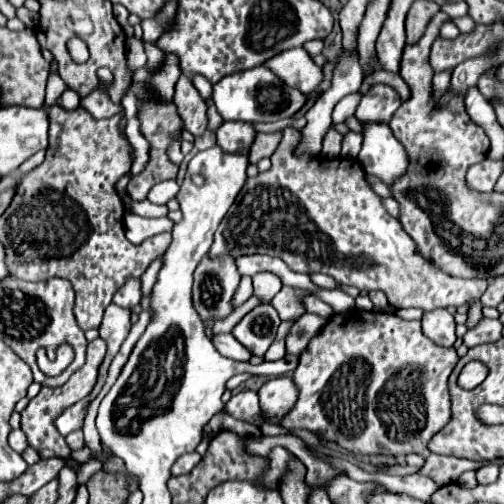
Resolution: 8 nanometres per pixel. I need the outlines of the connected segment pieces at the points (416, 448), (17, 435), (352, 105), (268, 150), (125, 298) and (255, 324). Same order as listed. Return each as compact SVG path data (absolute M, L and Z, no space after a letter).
M358 308L332 314L326 326L312 336L300 352L300 364L292 374L298 400L294 408L284 414L280 426L286 430L306 428L356 454L422 454L430 438L440 432L452 416L448 376L456 362L458 356L452 348L436 346L422 334L420 320L404 320L390 312L366 312Z
M12 430L8 440L10 440L10 446L12 446L12 450L16 450L18 454L22 454L22 452L26 450L26 446L28 446L28 442L26 442L26 436L24 436L24 432L22 432L22 430Z
M350 94L350 96L342 98L342 100L334 106L334 112L332 112L332 126L346 122L346 120L352 116L352 110L356 110L356 100L360 100L360 98L362 98L360 94Z
M278 130L278 132L270 132L270 134L260 132L260 134L256 136L256 142L252 144L252 148L250 148L250 152L248 152L250 162L252 162L252 164L258 164L262 158L270 158L270 154L272 154L274 148L278 146L280 138L282 138L282 132L280 132L280 130Z
M130 277L113 296L112 302L123 308L131 308L140 303L141 297L141 280Z
M256 306L232 330L232 336L254 356L264 356L264 352L276 338L278 326L280 318L272 306Z

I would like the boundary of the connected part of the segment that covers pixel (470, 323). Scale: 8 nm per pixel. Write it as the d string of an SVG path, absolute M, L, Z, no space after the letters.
M474 300L468 308L468 320L466 320L466 326L468 329L472 329L482 320L482 302L480 300Z

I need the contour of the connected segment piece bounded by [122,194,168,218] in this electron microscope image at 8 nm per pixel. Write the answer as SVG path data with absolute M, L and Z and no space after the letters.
M124 194L124 204L134 212L134 214L138 214L138 216L142 216L144 218L158 218L158 216L167 216L168 207L167 205L156 205L151 203L147 198L143 201L136 201L128 194Z

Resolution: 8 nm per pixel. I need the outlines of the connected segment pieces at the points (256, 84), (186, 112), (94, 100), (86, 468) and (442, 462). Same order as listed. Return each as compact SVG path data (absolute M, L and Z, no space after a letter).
M264 64L224 76L220 82L214 84L212 100L216 104L218 114L224 120L244 120L252 124L278 122L284 118L292 118L306 104L306 96L300 90L284 86L284 82Z
M180 76L176 82L176 94L174 104L178 108L180 118L184 120L184 128L192 136L202 136L206 132L206 102L200 98L198 90L194 88L192 80L188 76Z
M100 68L98 76L102 82L96 86L96 90L92 94L88 94L86 98L80 100L80 106L86 108L94 118L106 119L120 113L122 108L120 105L114 104L108 96L108 86L110 86L108 82L112 82L112 72L108 68Z
M96 459L89 460L81 466L80 471L77 473L77 483L85 485L88 478L90 478L92 474L96 473L102 467L103 465L100 461Z
M430 454L426 458L424 468L420 474L428 474L430 478L436 478L440 486L456 482L456 478L466 472L466 470L478 470L486 462L474 462L474 460L462 460L462 458L452 458L452 456L440 456L440 454Z

